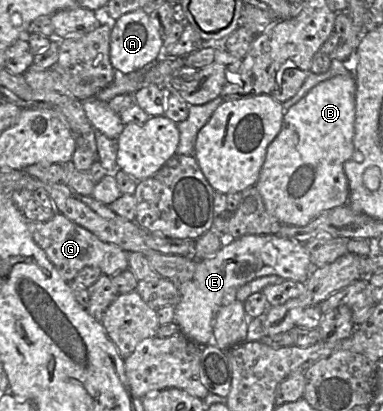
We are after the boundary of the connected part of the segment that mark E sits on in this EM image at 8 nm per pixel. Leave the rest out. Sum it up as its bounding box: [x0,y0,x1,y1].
[174,235,313,346]

